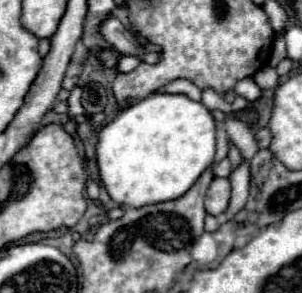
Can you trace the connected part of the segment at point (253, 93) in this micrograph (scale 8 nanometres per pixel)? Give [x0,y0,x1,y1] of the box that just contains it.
[233,77,263,101]

